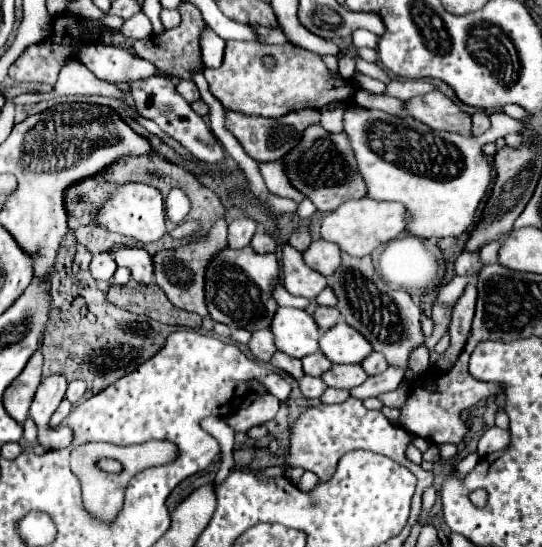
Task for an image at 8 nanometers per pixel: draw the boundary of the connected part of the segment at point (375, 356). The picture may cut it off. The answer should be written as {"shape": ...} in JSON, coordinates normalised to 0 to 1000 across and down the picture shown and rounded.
{"shape":[[[688,644],[681,654],[673,654],[673,658],[666,662],[666,669],[670,669],[670,676],[673,676],[681,687],[692,687],[692,684],[710,680],[718,665],[714,665],[714,658],[707,654],[707,647]]]}

